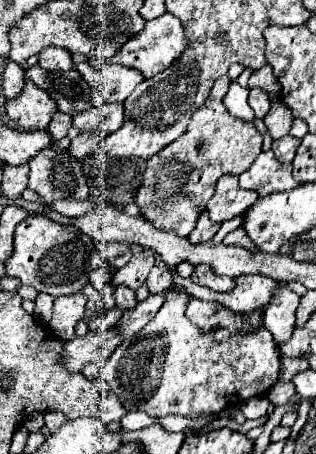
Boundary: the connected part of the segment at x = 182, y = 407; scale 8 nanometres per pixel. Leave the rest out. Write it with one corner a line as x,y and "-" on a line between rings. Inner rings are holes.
187,293
167,295
167,301
157,311
155,319
149,321
137,335
125,339
113,351
113,355
99,365
97,379
103,379
111,387
111,391
115,391
123,407
145,409
151,417
183,415
189,419
197,419
209,413
217,413
227,405
237,405
237,397
239,401
247,401
253,395
267,395
267,391
275,385
281,355
279,347
273,343
271,333
267,329
259,329
253,335
235,335
229,331
201,333
185,317
187,299

